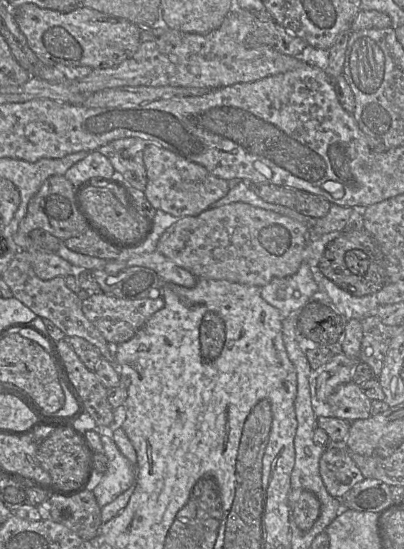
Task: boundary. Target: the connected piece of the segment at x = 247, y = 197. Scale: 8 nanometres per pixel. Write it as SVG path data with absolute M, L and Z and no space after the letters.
M241 181L236 186L230 188L228 193L224 197L211 205L211 208L216 208L234 202L247 203L257 208L269 210L280 215L290 217L301 223L307 224L309 226L309 230L311 228L312 221L315 220L300 212L297 212L292 208L264 201L255 192L253 192L248 186L248 183L244 181Z

